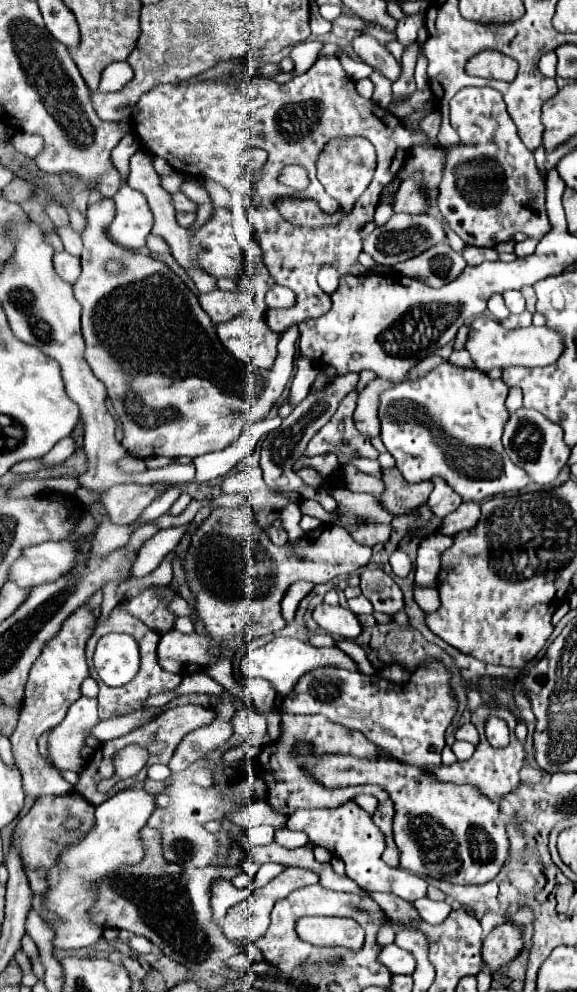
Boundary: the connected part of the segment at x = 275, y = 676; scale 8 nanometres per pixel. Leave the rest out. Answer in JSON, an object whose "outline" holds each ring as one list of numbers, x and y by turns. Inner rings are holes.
{"outline":[[277,637,271,643,267,643,265,647,253,649,247,653,245,661,243,661,243,675,245,677,263,677,269,679,273,683,273,687,281,693,287,695,291,693,295,681,299,679,299,675,311,671,311,669,319,669,319,665,339,665,341,669,351,669,351,671,359,671,357,665,337,647,325,647,325,649,317,649,311,647,309,643,297,641,297,639,289,639,289,637]]}

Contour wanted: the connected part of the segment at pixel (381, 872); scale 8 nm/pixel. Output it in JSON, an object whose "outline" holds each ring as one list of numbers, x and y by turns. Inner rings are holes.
{"outline":[[347,801,335,809,299,809,289,817,287,829,307,833,311,845,321,845,331,853,335,853,345,863,347,877,353,879,361,889,393,893,407,901,417,901,427,897,429,883,423,877,405,871,401,867,393,869,381,861,381,853,385,849,383,833,377,829,377,825,373,825,371,815,359,809,355,801]]}

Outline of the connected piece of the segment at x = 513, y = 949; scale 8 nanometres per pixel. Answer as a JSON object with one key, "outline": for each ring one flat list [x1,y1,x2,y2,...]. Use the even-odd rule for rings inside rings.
{"outline":[[505,921,489,931,483,941,483,963,493,973,505,965,509,965,515,957,519,957,523,949,521,927,513,921]]}

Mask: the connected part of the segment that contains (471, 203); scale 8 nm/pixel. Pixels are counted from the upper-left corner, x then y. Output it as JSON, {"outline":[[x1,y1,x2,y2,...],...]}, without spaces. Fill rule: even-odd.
{"outline":[[465,87,451,101,451,123,461,137,461,145,447,149,447,169,439,185,439,211,449,227,475,247,495,247,511,239,515,233,541,239,551,231,551,221,545,211,545,177,541,175,533,153,521,143,511,117,505,111,503,97,491,87]]}

